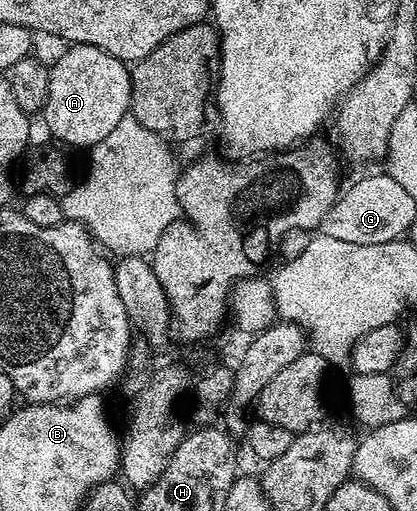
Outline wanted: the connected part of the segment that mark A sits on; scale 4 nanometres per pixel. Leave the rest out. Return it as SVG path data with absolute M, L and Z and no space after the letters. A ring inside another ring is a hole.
M71 44L49 69L49 96L41 111L47 130L67 146L92 148L120 123L131 109L131 71L128 63L96 46Z

